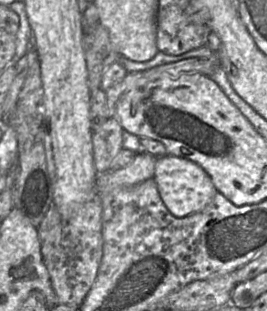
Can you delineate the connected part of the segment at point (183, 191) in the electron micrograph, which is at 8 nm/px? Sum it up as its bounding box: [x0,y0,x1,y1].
[153,156,217,218]

